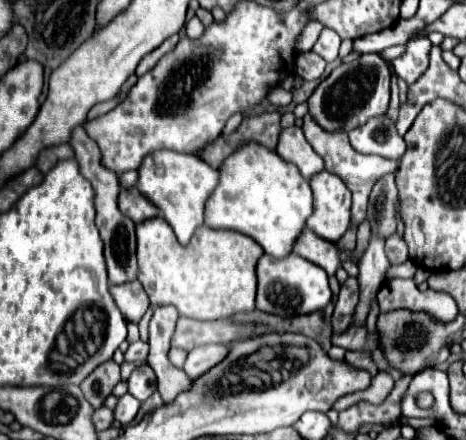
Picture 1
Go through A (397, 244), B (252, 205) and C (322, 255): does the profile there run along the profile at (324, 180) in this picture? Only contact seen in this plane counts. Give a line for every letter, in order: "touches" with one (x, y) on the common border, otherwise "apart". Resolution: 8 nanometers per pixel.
A: apart
B: touches (312, 202)
C: touches (319, 235)

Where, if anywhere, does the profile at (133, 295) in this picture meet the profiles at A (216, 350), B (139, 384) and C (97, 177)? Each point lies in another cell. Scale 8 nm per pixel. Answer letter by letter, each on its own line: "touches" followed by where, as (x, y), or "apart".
A: apart
B: apart
C: touches (122, 283)

